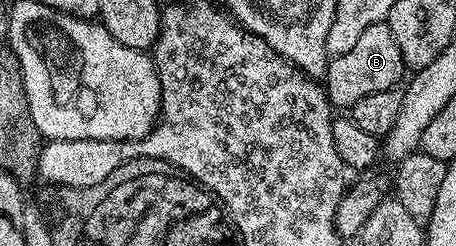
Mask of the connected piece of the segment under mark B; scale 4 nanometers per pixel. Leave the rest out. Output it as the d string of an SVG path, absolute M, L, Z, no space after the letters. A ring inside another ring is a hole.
M388 22L376 23L363 29L359 41L355 41L353 48L347 49L347 53L330 58L329 66L325 68L323 86L334 108L352 109L370 93L379 93L383 89L398 86L402 82L401 74L406 74L406 71L399 45L395 45L395 37L391 37Z

